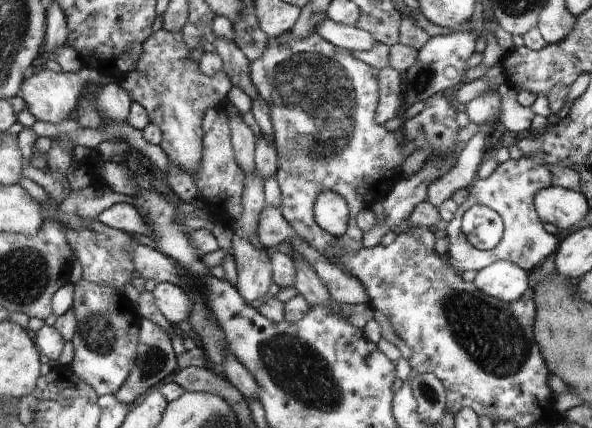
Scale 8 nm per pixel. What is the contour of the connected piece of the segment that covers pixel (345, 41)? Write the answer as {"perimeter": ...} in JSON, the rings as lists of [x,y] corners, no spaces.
{"perimeter":[[[323,17],[316,26],[315,33],[322,36],[327,43],[342,47],[349,51],[369,51],[375,44],[371,34],[360,30],[358,27],[344,26],[328,17]]]}

